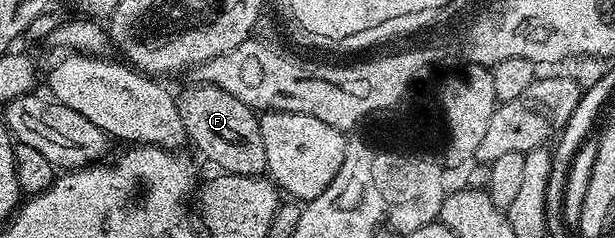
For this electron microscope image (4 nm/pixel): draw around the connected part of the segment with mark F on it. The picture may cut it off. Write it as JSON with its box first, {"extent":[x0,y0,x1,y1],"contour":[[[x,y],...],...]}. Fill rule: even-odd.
{"extent":[175,83,266,177],"contour":[[[191,83],[188,89],[178,90],[175,98],[177,111],[181,111],[181,123],[187,132],[187,141],[195,144],[209,160],[225,173],[236,173],[246,177],[266,174],[265,144],[256,110],[241,99],[221,91],[216,85]]]}

